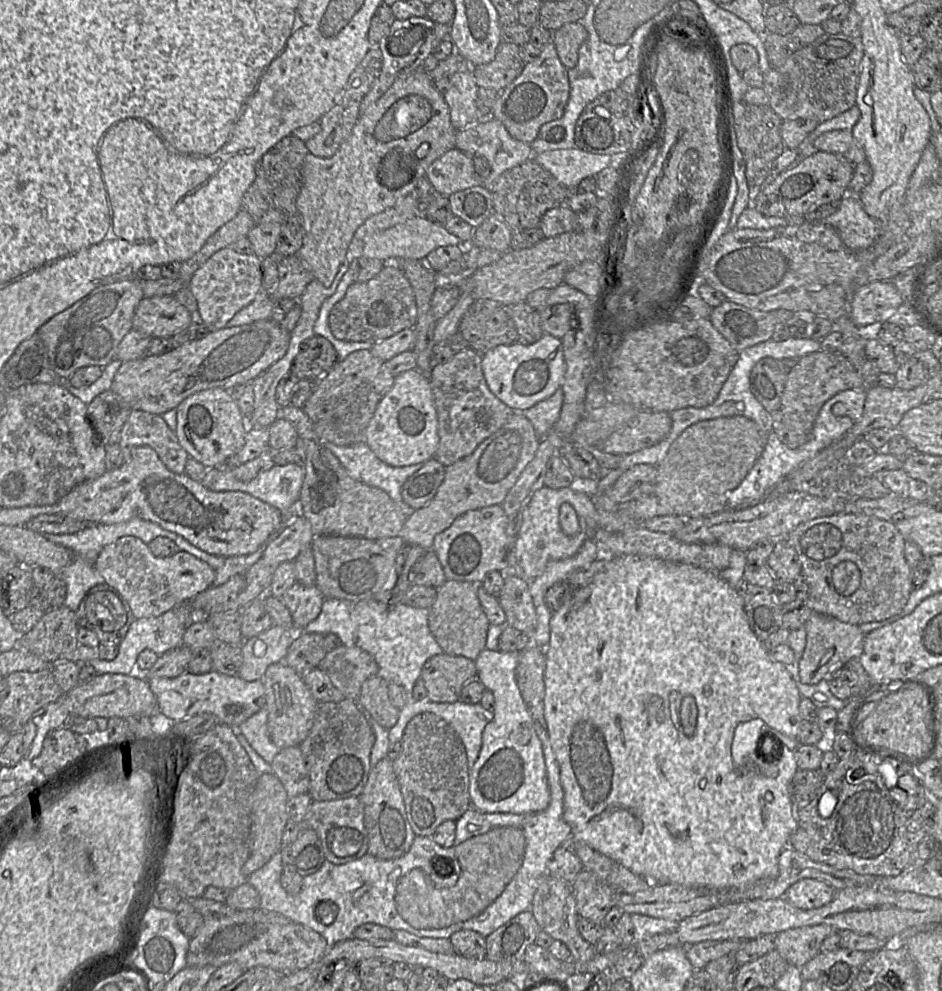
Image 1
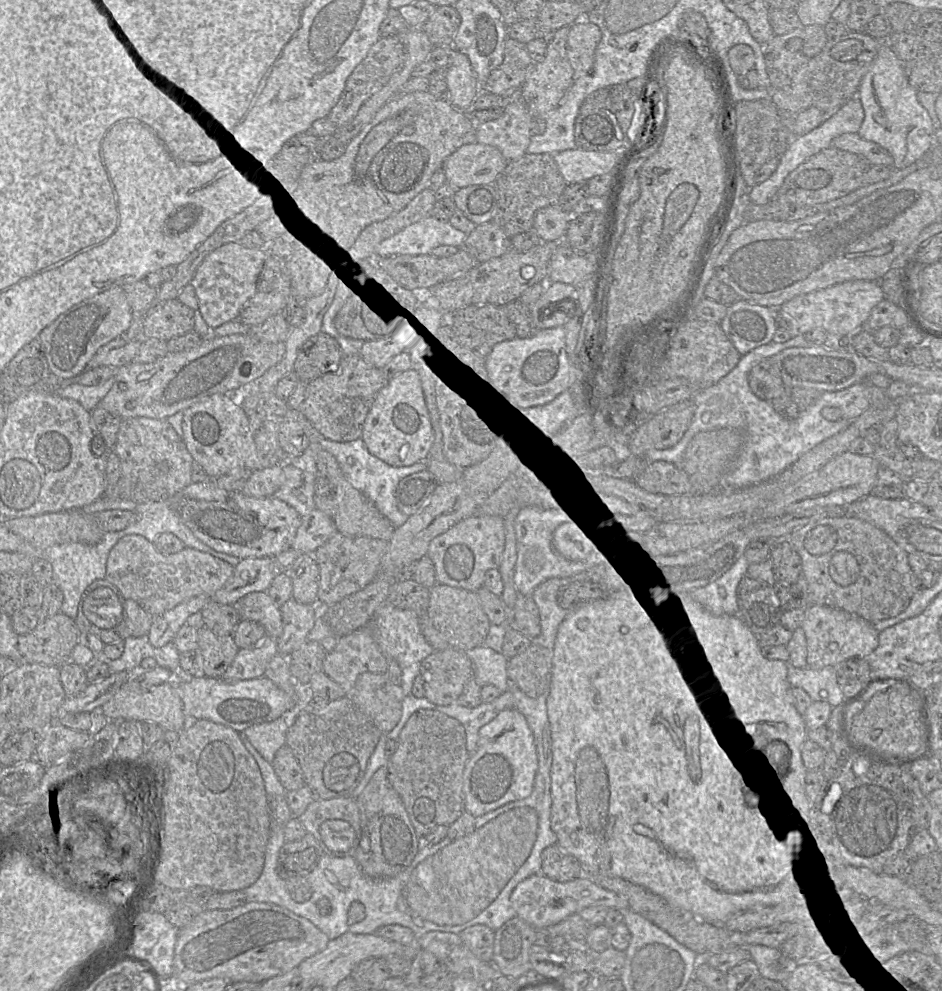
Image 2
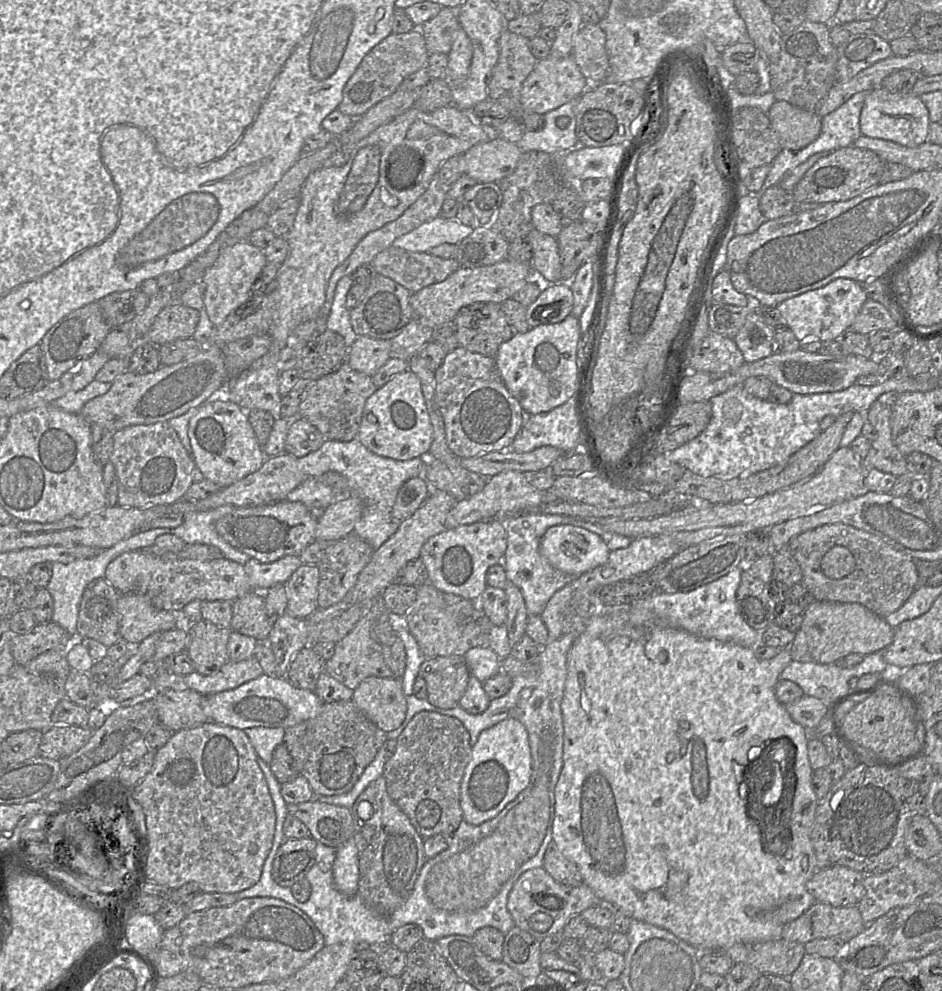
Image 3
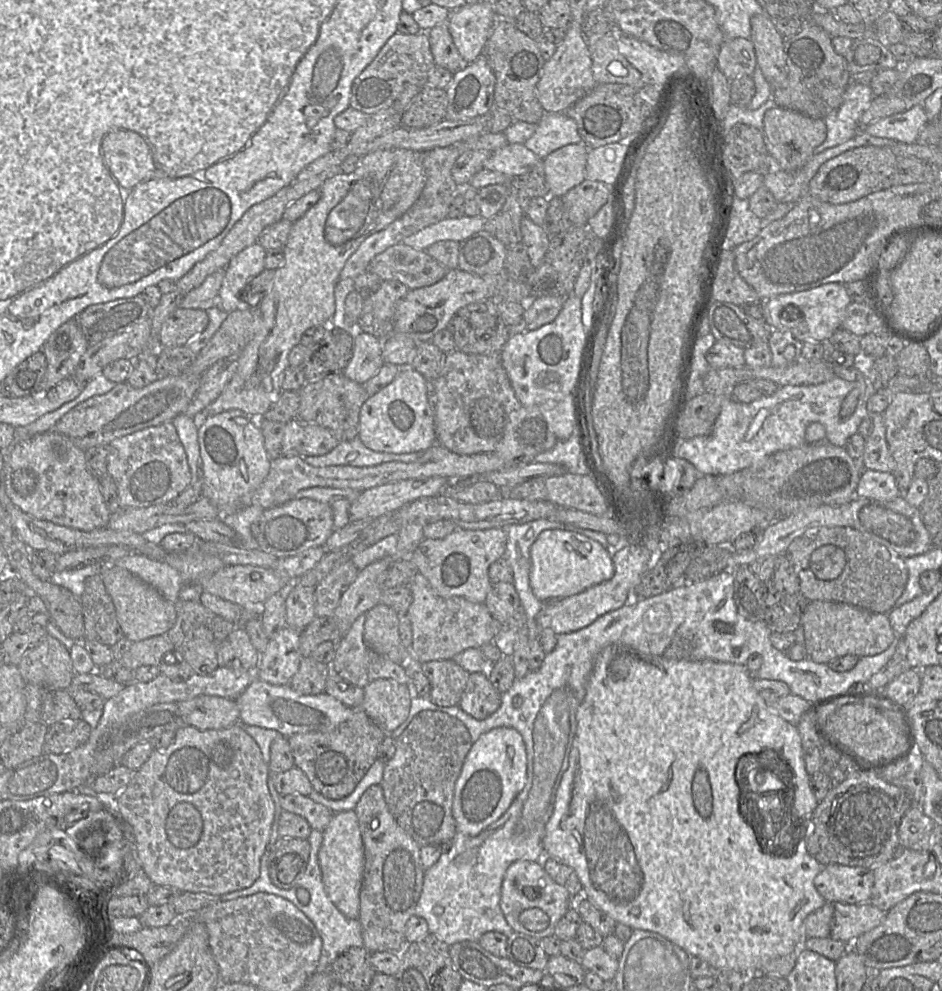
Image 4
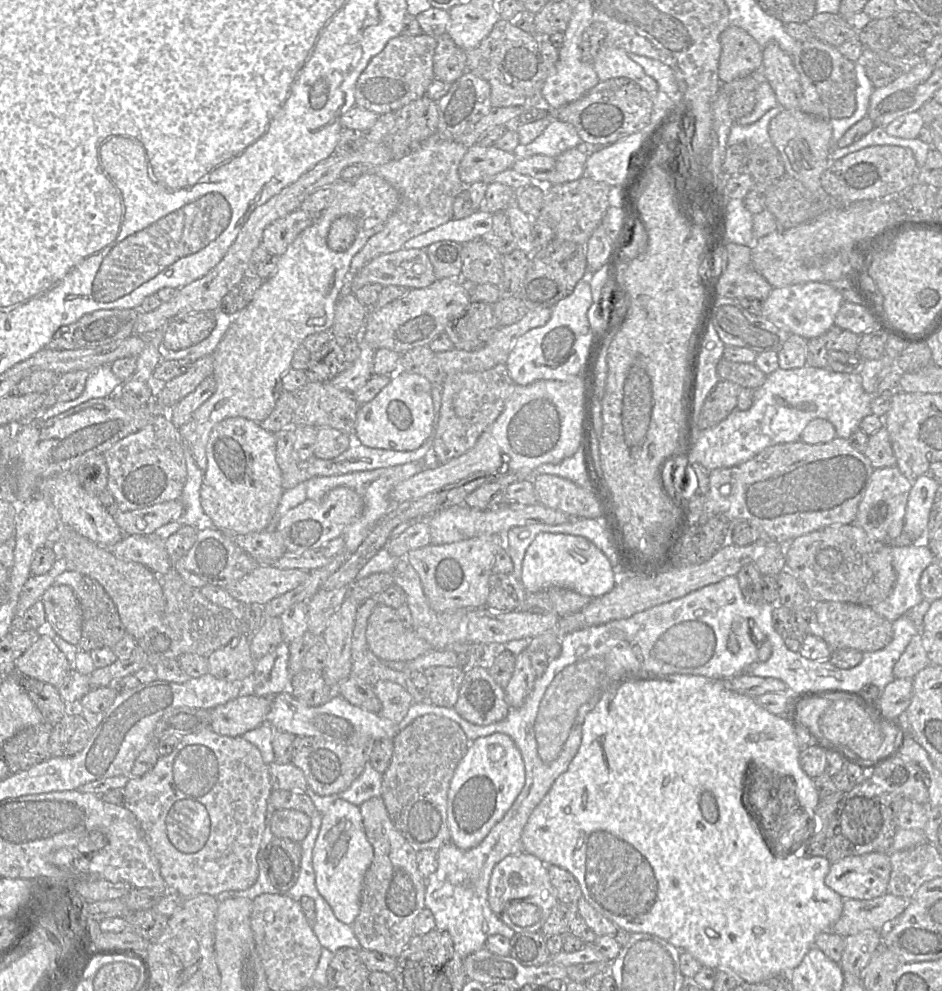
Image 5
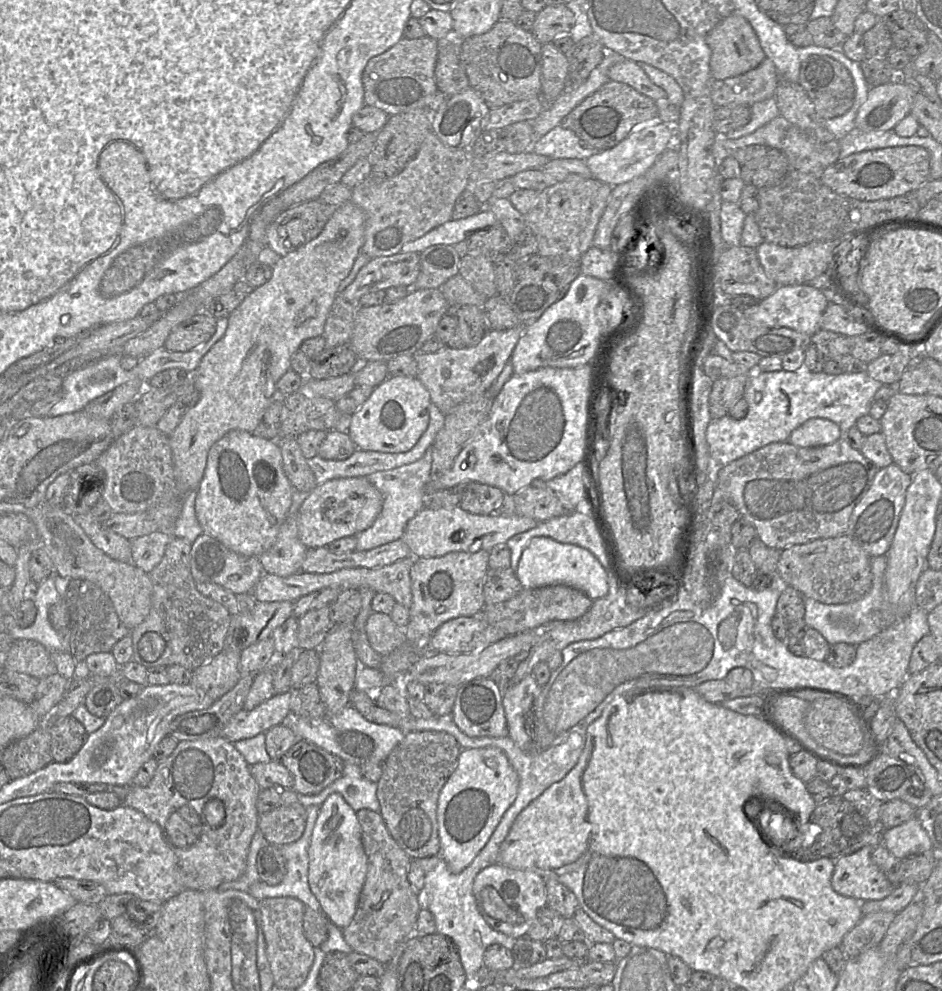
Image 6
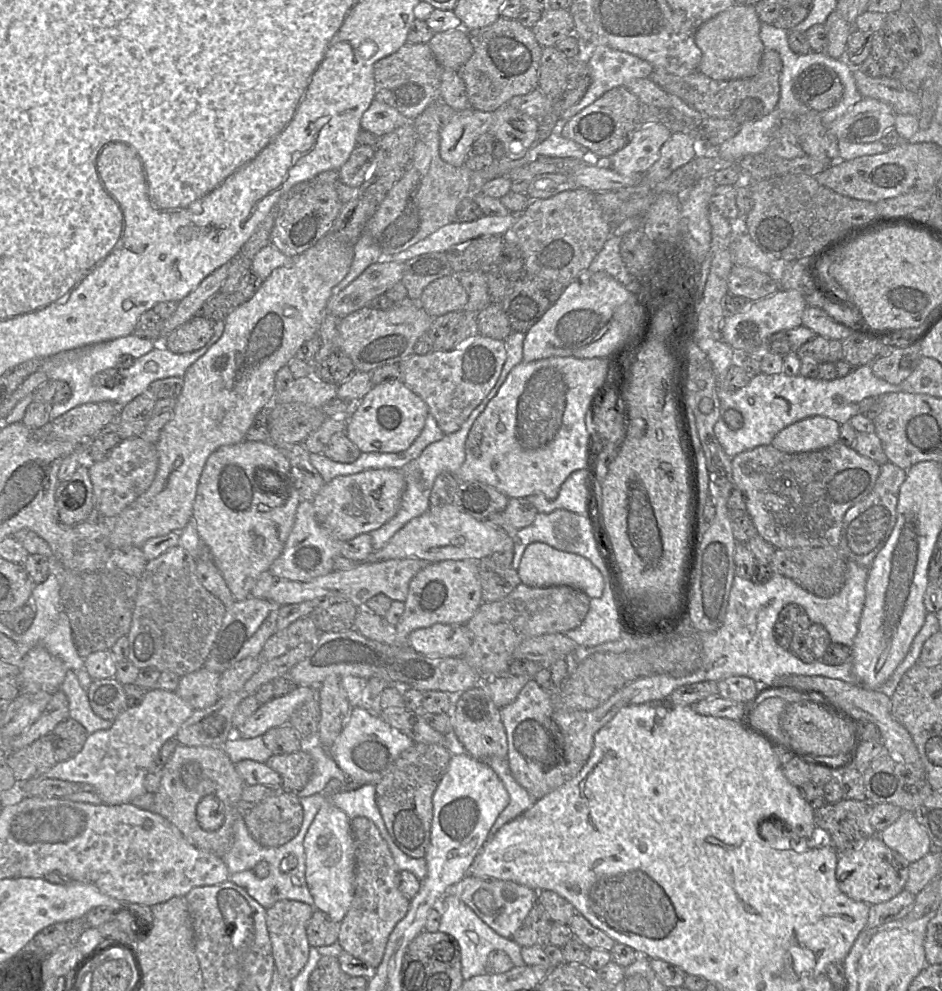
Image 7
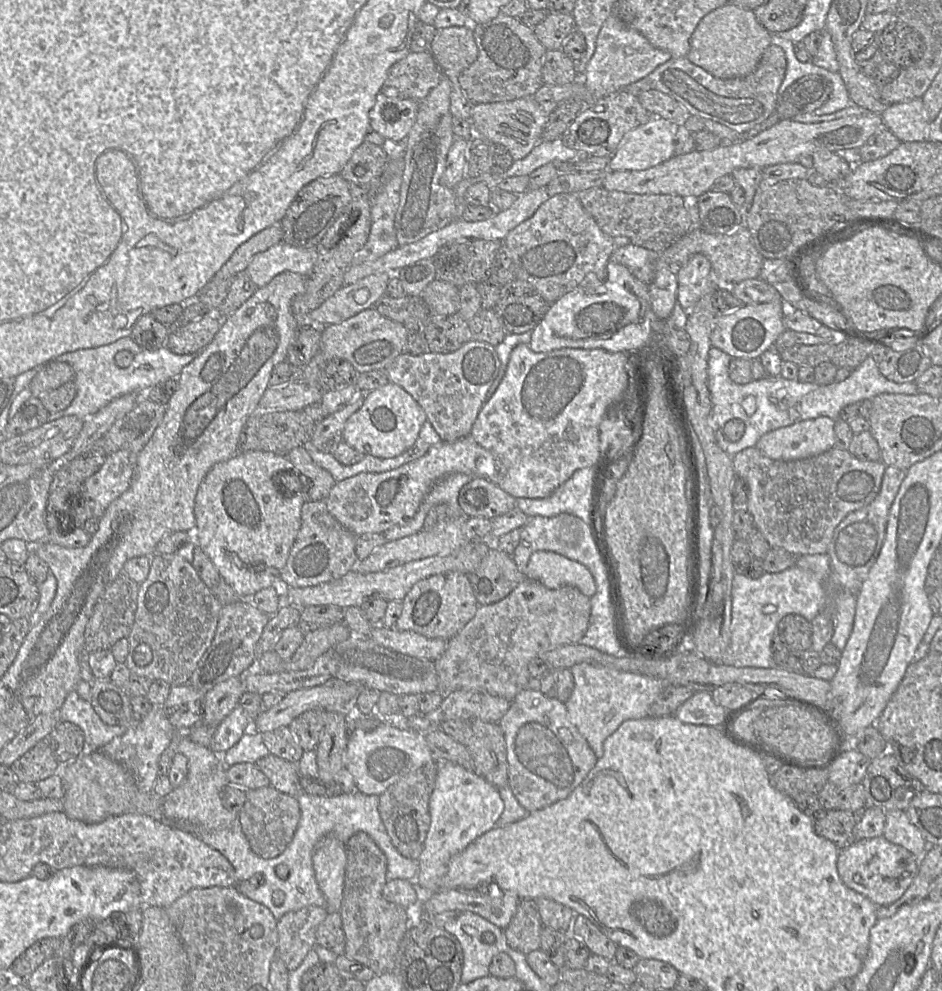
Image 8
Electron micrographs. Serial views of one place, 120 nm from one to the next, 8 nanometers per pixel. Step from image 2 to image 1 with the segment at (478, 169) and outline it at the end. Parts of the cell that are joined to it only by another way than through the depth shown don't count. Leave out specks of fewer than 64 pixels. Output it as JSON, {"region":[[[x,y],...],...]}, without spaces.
{"region":[[[453,148],[435,160],[427,169],[425,178],[434,188],[434,194],[450,196],[453,193],[482,185],[476,173],[472,156]]]}

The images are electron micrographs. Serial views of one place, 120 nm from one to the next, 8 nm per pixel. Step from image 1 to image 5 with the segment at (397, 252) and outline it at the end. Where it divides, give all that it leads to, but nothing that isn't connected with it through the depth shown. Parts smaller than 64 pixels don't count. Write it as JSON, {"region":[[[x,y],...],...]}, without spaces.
{"region":[[[484,210],[475,211],[461,220],[450,220],[434,229],[406,241],[404,249],[426,249],[439,241],[453,241],[466,244],[480,239],[492,228],[493,214]]]}

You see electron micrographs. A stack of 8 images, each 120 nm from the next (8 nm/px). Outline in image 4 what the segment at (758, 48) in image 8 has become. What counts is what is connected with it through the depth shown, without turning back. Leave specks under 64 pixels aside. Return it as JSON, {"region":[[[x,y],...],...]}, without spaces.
{"region":[[[725,39],[717,57],[717,68],[729,80],[752,76],[757,67],[753,43],[750,39]]]}

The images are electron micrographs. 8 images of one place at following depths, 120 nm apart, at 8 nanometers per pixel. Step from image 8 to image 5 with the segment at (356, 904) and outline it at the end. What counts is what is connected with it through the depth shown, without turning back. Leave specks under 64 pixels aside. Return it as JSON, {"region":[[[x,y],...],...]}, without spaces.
{"region":[[[381,796],[365,801],[359,809],[374,856],[364,876],[360,911],[351,927],[362,949],[398,958],[414,935],[416,917],[425,908],[426,879],[418,870],[417,851],[392,824]]]}

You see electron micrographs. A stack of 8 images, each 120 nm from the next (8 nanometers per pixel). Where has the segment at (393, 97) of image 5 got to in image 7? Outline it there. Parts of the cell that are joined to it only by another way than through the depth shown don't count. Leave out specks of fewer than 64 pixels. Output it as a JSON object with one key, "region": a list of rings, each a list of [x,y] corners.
{"region":[[[405,43],[399,50],[375,63],[375,99],[396,108],[406,118],[413,120],[429,105],[440,100],[442,69],[428,43]]]}

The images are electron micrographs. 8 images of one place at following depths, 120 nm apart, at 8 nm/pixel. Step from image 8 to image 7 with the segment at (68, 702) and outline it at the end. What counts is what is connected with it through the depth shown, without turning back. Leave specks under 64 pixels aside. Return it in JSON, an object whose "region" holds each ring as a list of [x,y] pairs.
{"region":[[[74,670],[67,671],[60,689],[68,698],[69,718],[83,725],[88,734],[107,730],[112,726],[112,720],[103,719],[94,713],[89,703],[87,690],[80,685]]]}

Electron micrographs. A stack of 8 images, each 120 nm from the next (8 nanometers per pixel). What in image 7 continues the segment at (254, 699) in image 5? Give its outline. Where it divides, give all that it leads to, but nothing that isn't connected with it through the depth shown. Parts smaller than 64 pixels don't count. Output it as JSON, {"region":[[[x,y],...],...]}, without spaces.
{"region":[[[298,686],[287,695],[273,698],[261,705],[254,714],[235,730],[243,738],[263,736],[268,730],[289,724],[294,710],[304,701],[319,700],[318,687]]]}

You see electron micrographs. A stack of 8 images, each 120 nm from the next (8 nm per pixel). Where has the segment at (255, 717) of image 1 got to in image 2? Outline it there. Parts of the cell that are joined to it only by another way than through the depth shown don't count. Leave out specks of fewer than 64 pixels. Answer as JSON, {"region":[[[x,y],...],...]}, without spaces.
{"region":[[[281,716],[271,722],[252,725],[243,732],[261,756],[272,763],[278,749],[286,745],[289,725],[290,716]]]}

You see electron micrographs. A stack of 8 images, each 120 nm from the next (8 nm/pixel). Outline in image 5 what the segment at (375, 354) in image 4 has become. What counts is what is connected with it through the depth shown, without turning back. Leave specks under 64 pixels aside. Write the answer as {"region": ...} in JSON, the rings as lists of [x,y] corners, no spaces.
{"region":[[[359,339],[360,354],[354,364],[330,380],[336,388],[355,392],[373,376],[375,349]]]}

